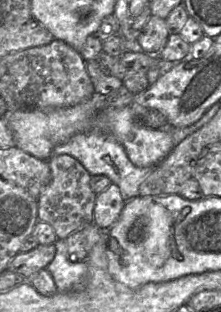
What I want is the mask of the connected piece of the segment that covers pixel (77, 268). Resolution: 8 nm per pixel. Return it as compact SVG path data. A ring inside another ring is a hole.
M58 238L54 245L55 257L46 269L54 279L57 292L65 293L82 288L88 275L86 261L72 262L70 260L66 239Z

